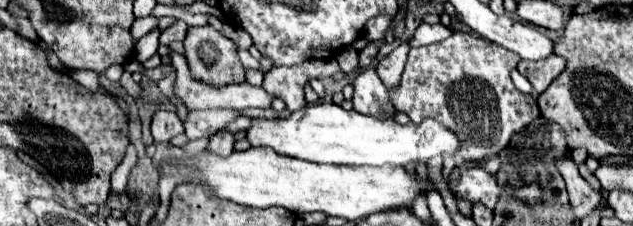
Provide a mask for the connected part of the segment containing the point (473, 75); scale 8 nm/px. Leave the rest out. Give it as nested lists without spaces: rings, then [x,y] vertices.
[[[454,33],[440,43],[410,49],[402,83],[398,89],[390,89],[390,97],[394,107],[406,113],[416,125],[424,119],[436,119],[448,127],[462,145],[458,149],[460,161],[486,161],[490,155],[498,155],[510,143],[514,133],[520,133],[526,125],[540,117],[536,99],[532,95],[522,95],[510,79],[510,71],[518,65],[518,61],[520,57],[504,47],[488,43],[480,37],[472,37],[468,33]]]

